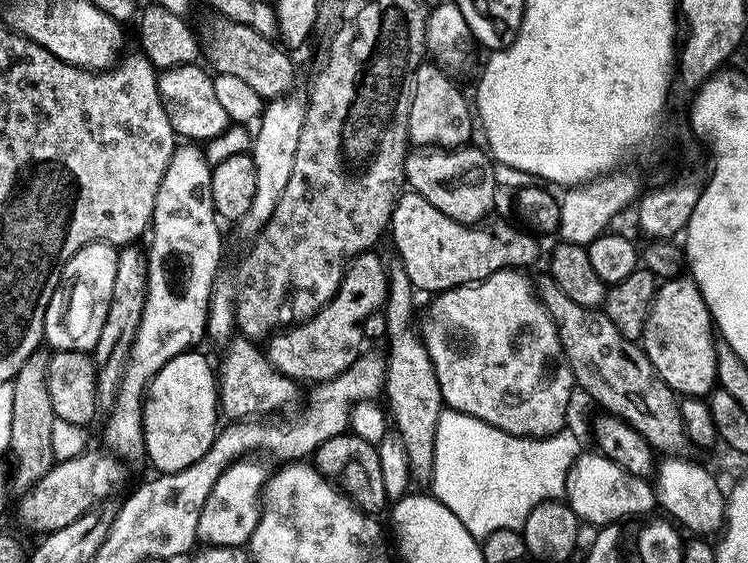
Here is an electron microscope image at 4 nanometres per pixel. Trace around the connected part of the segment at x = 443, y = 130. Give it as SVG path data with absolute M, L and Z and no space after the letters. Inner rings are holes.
M432 62L415 69L412 101L408 111L408 139L416 146L439 146L455 150L467 145L474 128L474 112L470 100L460 93L460 84Z

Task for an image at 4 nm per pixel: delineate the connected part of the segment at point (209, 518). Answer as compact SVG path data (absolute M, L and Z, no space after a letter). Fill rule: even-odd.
M241 458L229 464L221 476L214 482L205 504L200 508L197 522L197 537L205 545L234 546L247 545L257 524L261 523L262 489L270 479L267 472L256 458Z

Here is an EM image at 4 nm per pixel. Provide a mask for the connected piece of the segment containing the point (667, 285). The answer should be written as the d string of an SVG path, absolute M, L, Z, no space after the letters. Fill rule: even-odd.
M691 275L665 279L657 287L644 327L642 347L656 373L673 393L684 398L704 398L717 387L716 347L712 332L714 336L712 315Z

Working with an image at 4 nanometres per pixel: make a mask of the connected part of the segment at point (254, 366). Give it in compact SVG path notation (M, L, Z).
M248 338L235 339L229 347L224 366L218 370L218 406L232 422L244 422L249 418L268 418L271 412L280 412L296 400L297 381L281 375L269 363L265 353L255 348Z

